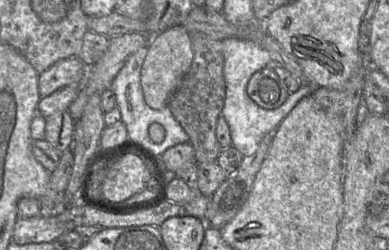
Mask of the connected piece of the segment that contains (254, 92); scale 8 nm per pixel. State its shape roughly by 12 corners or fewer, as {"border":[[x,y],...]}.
{"border":[[274,65],[252,75],[249,97],[276,109],[289,91]]}

